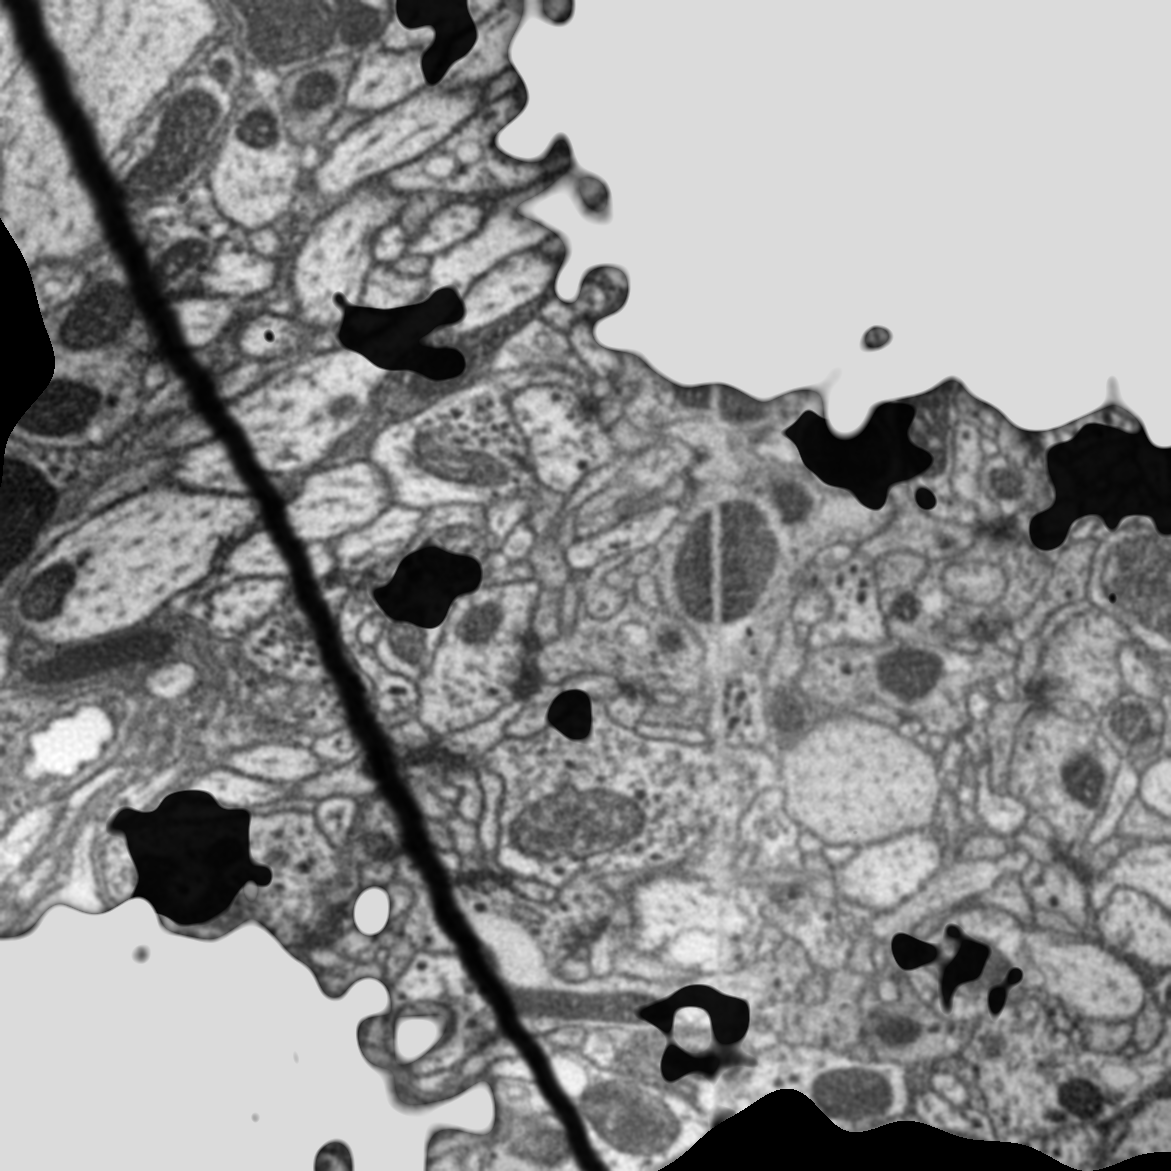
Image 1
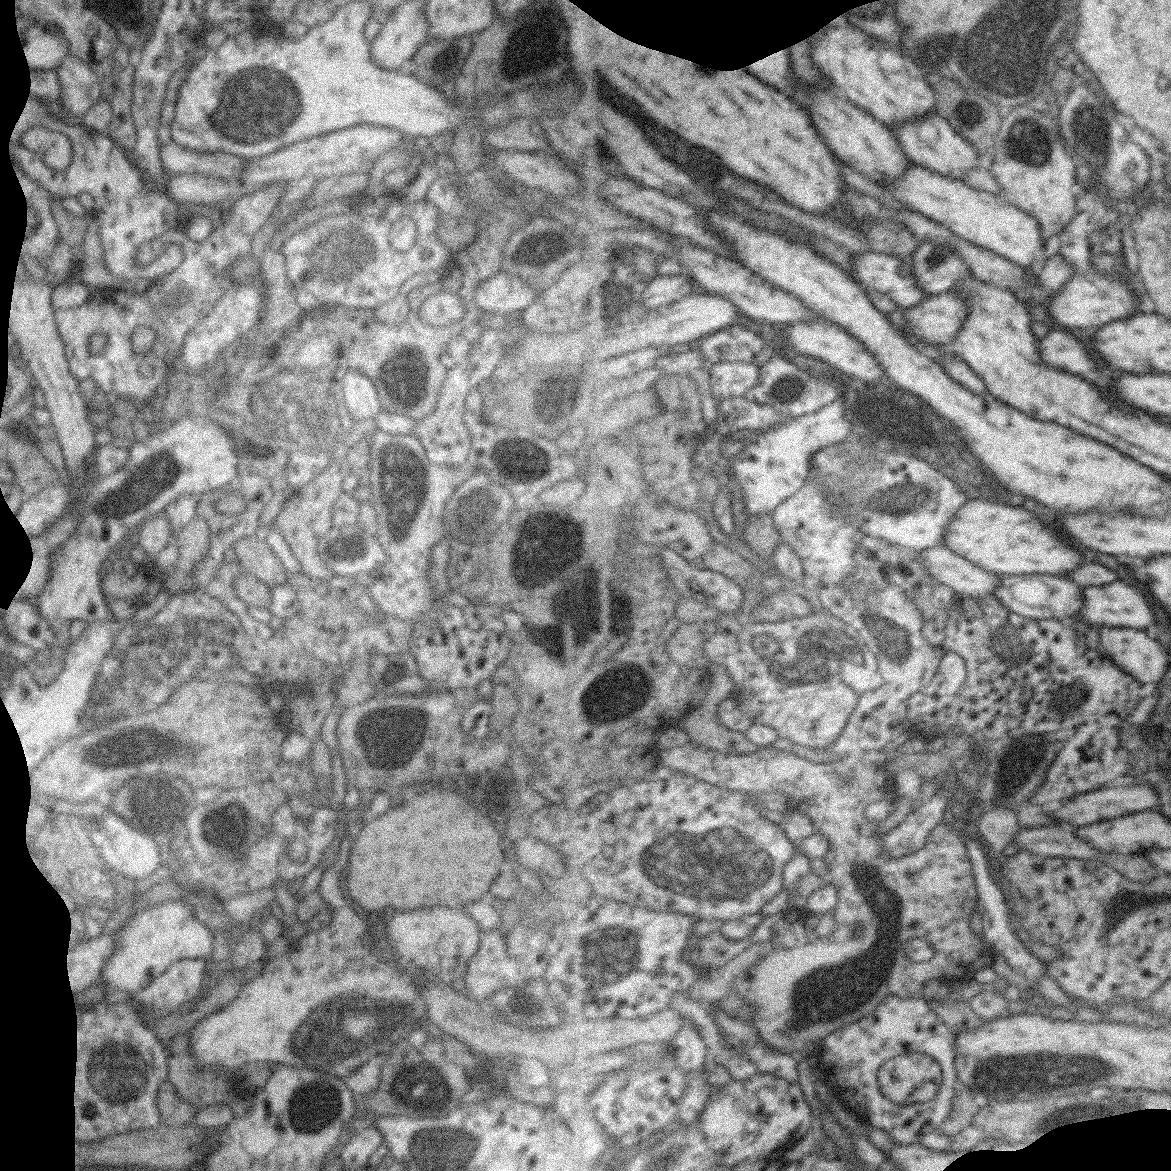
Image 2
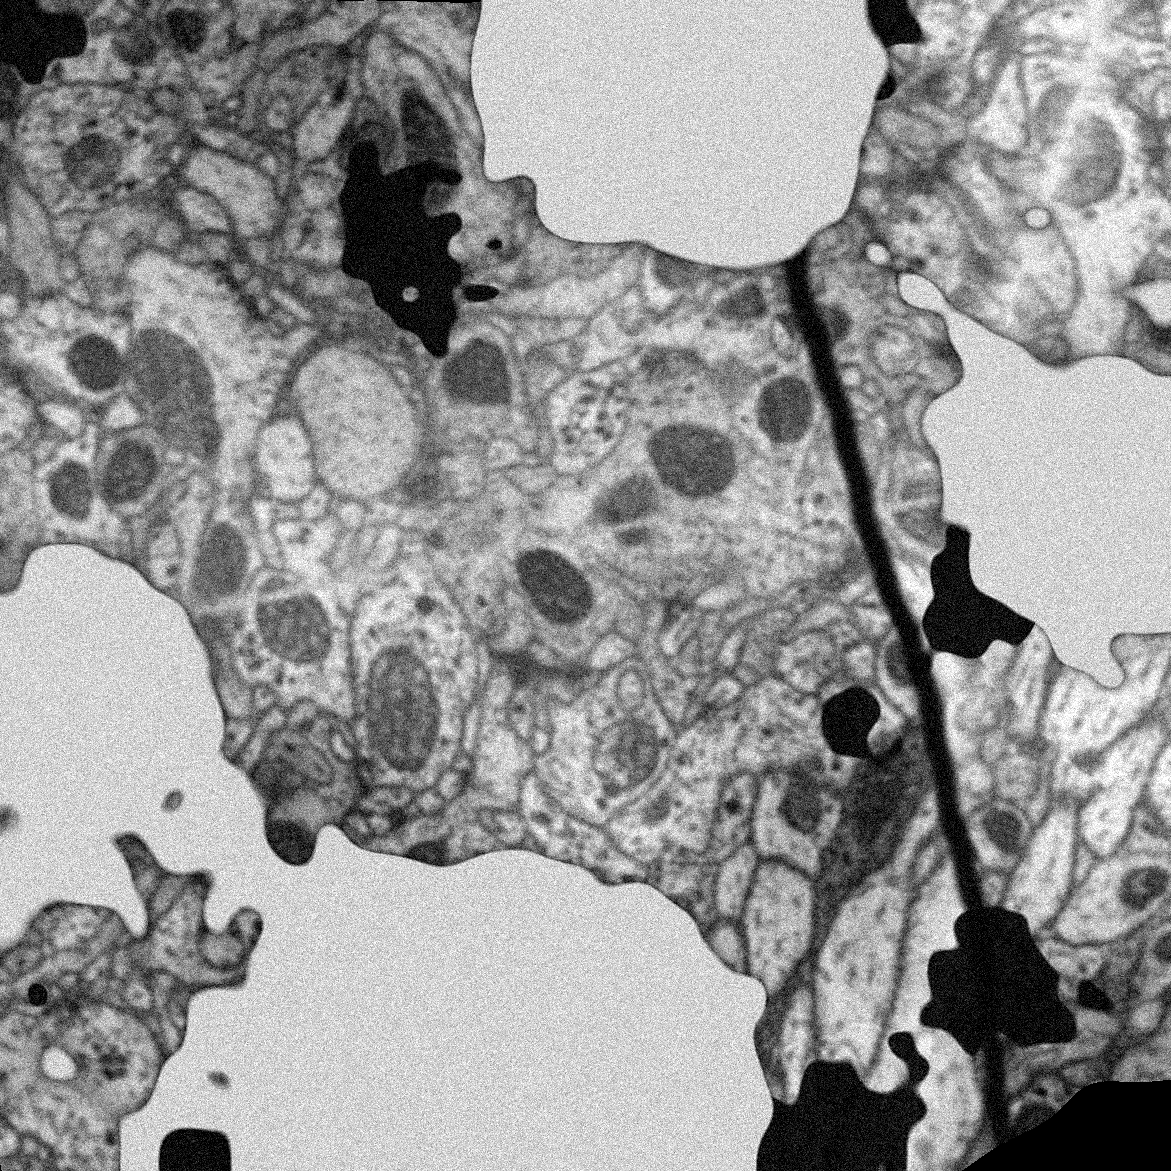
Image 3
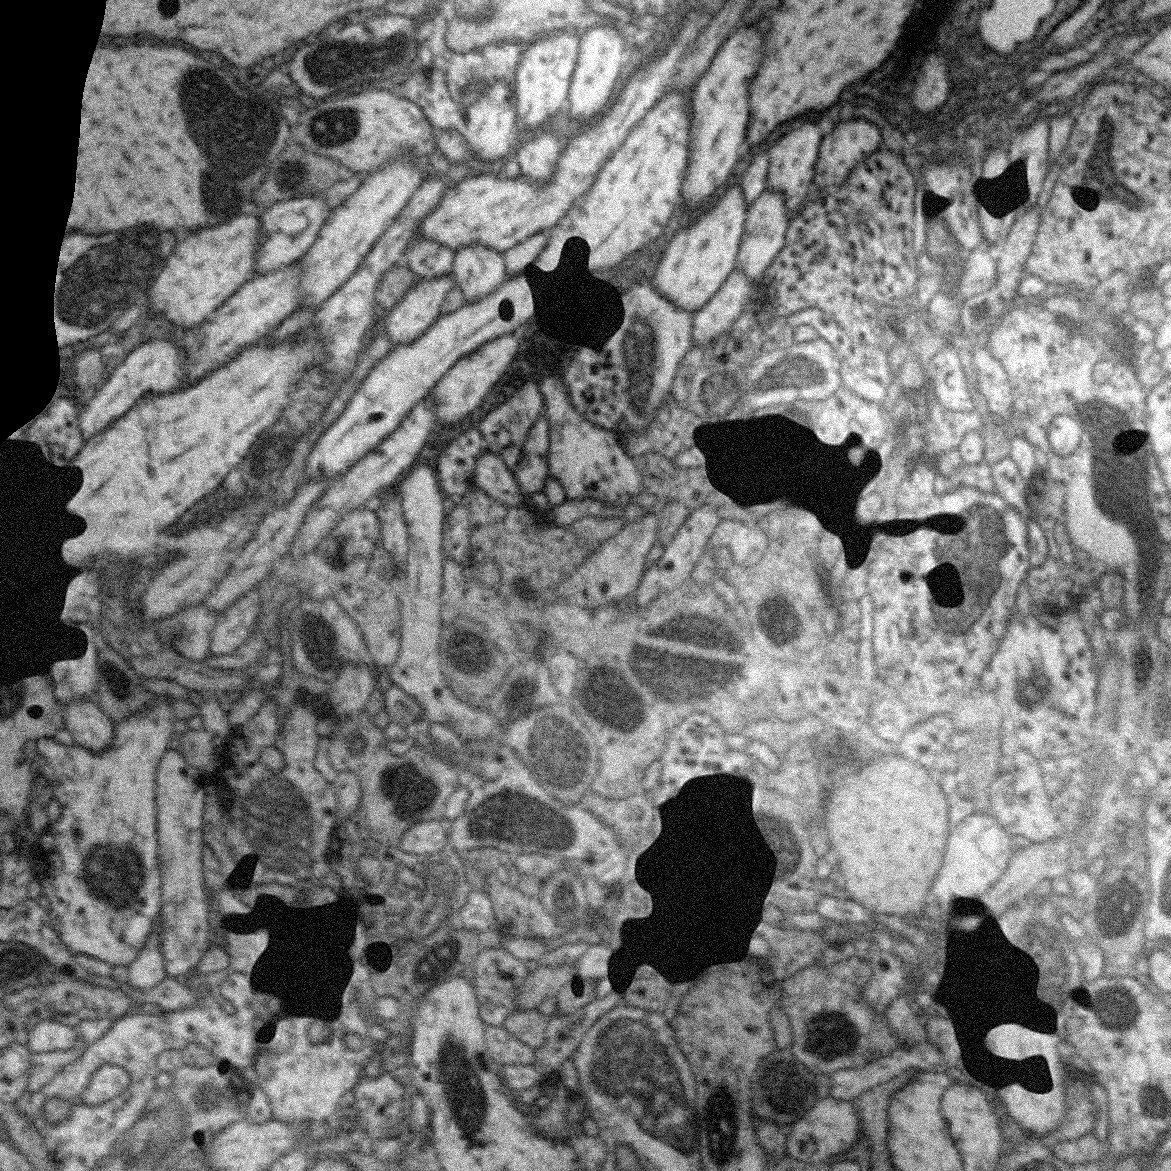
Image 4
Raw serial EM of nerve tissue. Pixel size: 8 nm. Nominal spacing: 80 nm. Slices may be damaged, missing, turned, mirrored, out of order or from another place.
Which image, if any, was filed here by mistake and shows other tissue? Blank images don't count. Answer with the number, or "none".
none

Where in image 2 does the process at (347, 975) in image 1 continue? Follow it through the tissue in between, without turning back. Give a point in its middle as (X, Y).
(959, 1017)

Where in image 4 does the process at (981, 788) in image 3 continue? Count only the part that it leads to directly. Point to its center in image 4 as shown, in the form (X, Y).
(421, 307)

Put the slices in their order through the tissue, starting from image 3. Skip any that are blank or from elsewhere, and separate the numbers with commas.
3, 2, 4, 1

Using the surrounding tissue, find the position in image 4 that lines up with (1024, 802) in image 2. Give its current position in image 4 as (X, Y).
(978, 246)

